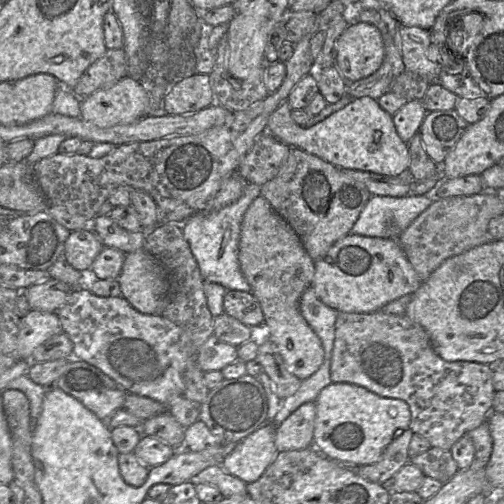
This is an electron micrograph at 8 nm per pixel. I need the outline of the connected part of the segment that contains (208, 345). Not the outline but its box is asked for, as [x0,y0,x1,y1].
[196,335,237,372]

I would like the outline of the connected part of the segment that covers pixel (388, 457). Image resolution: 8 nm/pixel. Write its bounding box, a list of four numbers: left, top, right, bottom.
[345,428,413,488]

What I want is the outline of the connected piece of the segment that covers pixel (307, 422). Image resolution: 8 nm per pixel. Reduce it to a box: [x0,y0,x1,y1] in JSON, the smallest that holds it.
[275,401,316,452]

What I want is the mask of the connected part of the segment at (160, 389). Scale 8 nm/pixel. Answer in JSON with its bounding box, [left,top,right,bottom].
[57,286,194,408]

